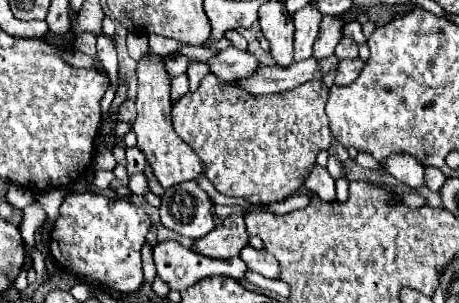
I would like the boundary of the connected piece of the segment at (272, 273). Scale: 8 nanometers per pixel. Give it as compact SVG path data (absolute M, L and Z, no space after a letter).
M247 246L247 248L243 248L243 252L239 256L249 266L249 270L253 270L265 278L273 278L273 280L279 278L279 262L277 262L277 258L269 256L267 250L255 250L255 248Z

